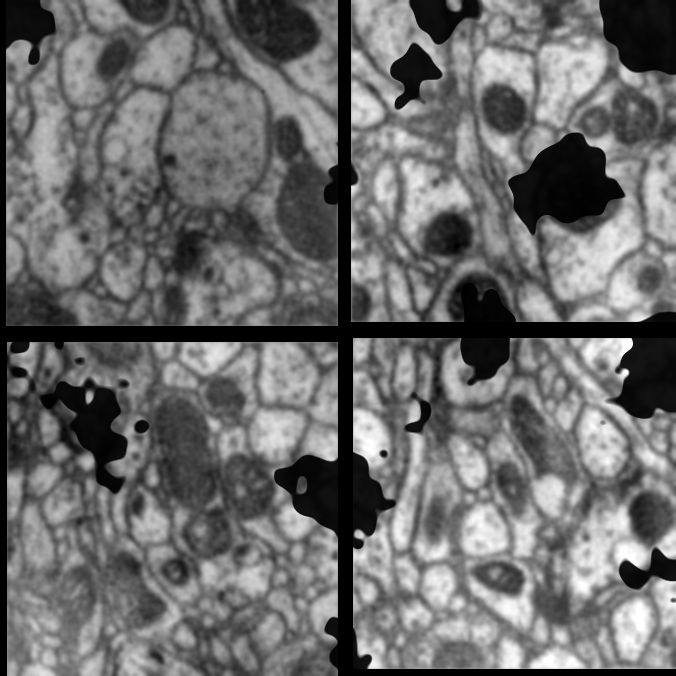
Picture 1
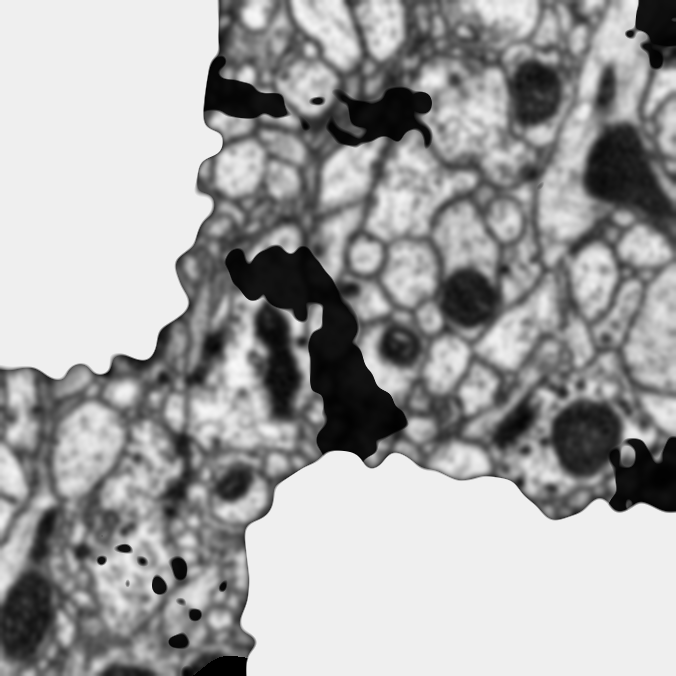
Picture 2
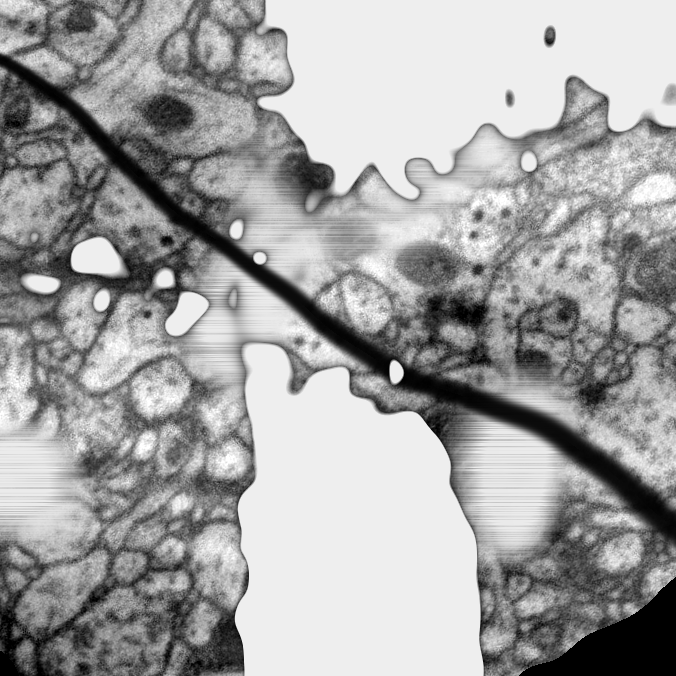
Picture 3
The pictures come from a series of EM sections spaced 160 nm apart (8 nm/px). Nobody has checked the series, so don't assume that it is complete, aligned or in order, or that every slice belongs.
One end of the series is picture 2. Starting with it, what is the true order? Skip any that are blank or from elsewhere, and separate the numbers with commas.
2, 3, 1

